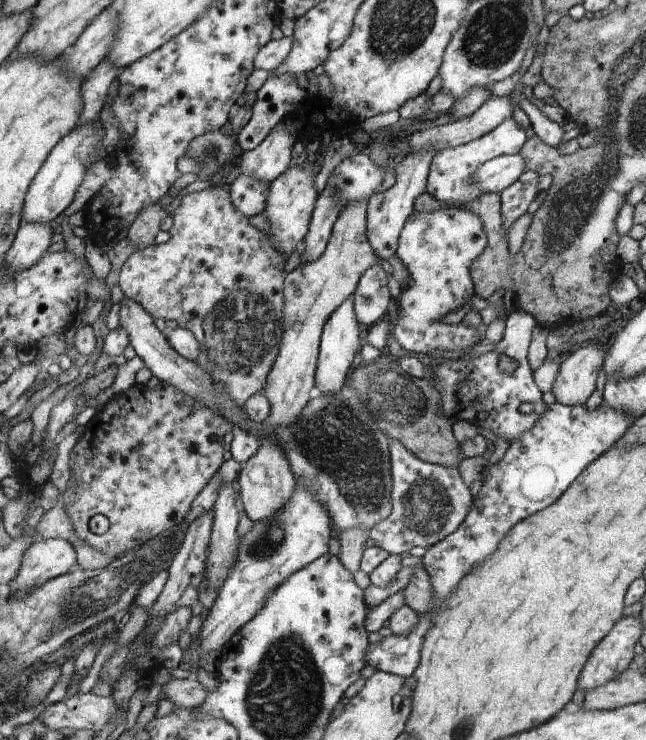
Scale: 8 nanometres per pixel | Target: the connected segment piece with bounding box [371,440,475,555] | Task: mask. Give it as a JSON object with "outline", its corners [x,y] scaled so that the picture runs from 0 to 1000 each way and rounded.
{"outline":[[[605,596],[607,693],[574,716],[584,736],[605,750],[636,746],[646,738],[669,739],[707,719],[720,705],[735,672],[729,668],[709,631],[692,632],[649,619],[621,596]]]}

